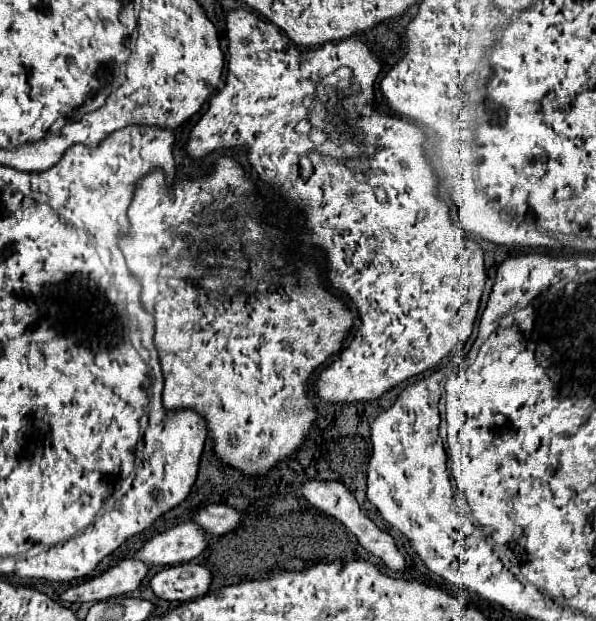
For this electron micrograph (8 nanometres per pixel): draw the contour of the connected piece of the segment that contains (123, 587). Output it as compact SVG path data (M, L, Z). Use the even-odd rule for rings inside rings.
M124 559L116 567L104 571L102 575L66 589L60 595L60 599L68 603L78 603L78 601L96 603L96 601L106 601L110 597L118 597L124 593L132 593L140 587L148 571L150 571L150 565L146 565L144 561Z

